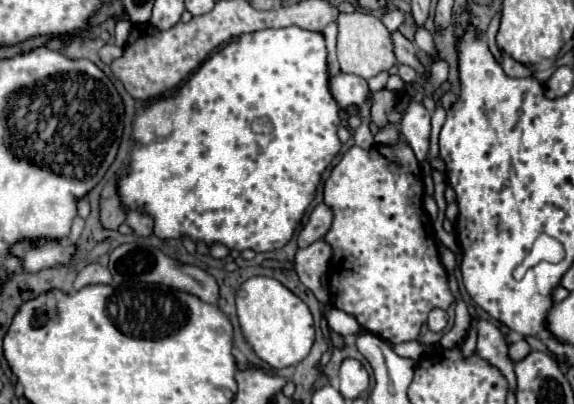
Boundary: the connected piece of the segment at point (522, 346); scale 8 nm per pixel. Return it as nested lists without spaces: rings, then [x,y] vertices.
[[[520,338],[520,340],[516,340],[516,342],[510,344],[510,358],[514,362],[518,362],[520,358],[524,358],[524,354],[528,354],[528,352],[530,352],[530,346],[524,342],[524,338]]]

